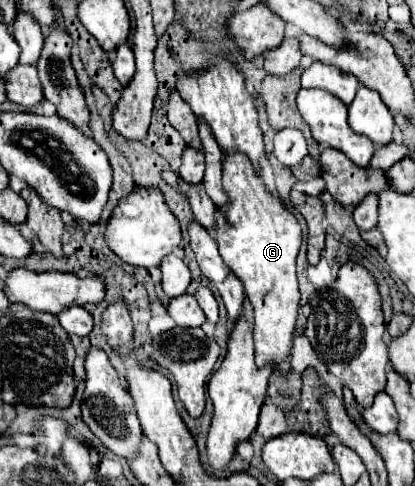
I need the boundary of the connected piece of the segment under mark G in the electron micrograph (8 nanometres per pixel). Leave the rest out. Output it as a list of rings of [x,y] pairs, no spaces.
[[[234,153],[234,157],[224,155],[222,171],[224,189],[230,193],[230,209],[222,213],[222,209],[216,207],[216,243],[224,263],[244,283],[246,297],[254,305],[256,363],[278,365],[288,361],[294,337],[300,301],[296,257],[302,245],[302,231],[284,201],[278,195],[272,195],[262,177],[254,173],[254,165],[250,165],[248,157],[242,157],[242,153]]]

